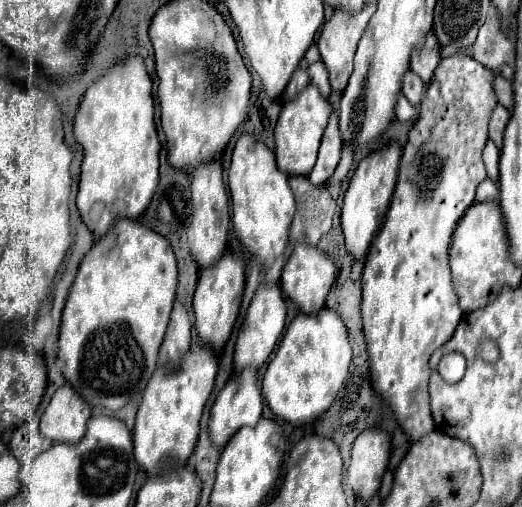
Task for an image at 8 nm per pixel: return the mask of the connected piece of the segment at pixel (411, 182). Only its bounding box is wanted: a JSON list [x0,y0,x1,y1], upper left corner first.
[361,54,497,440]

